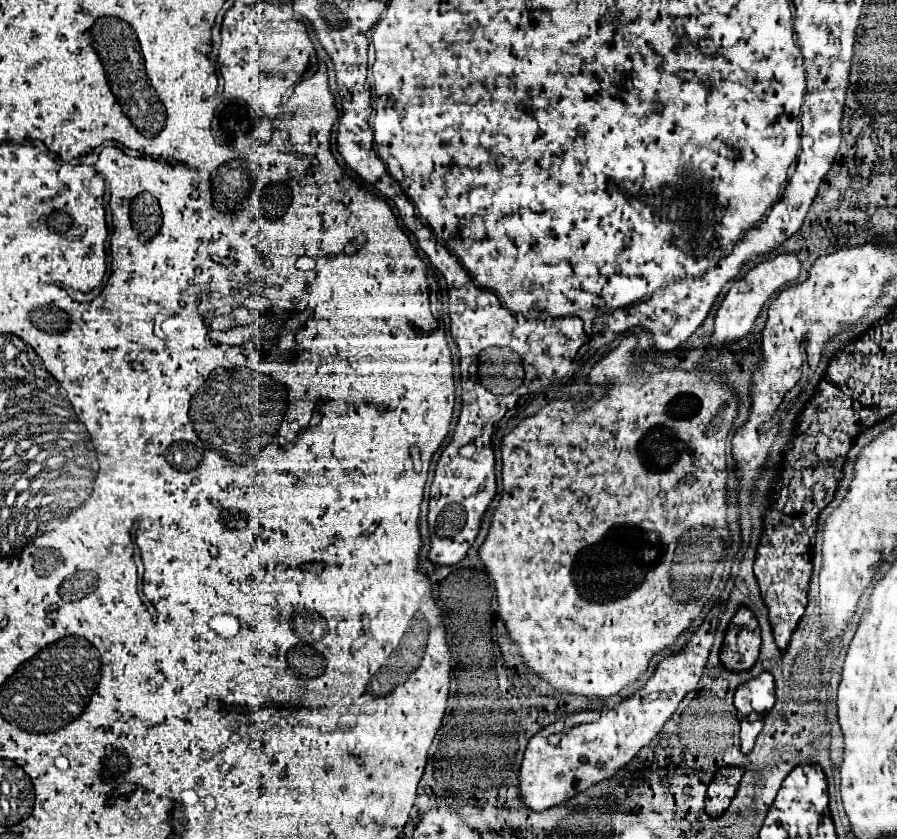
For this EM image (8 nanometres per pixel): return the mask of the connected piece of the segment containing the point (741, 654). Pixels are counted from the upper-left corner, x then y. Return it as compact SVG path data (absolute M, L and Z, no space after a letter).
M739 607L725 631L725 639L721 645L721 663L729 671L747 671L757 661L759 647L759 623L751 609Z

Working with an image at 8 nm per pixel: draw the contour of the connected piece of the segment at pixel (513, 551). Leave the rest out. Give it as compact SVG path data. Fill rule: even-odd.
M625 337L617 347L609 349L605 357L593 367L589 379L591 385L605 385L607 397L597 401L585 411L573 409L571 401L551 401L537 415L523 419L511 433L503 437L501 457L503 457L503 495L499 507L493 513L489 535L479 549L489 575L495 581L497 601L501 609L501 619L511 635L511 639L521 647L523 661L533 673L547 679L555 689L569 691L585 697L609 697L619 693L623 687L633 683L641 673L645 673L649 659L671 645L679 633L683 633L693 617L697 617L703 605L713 597L717 583L721 581L721 557L729 547L729 529L725 521L725 441L733 419L737 417L737 393L733 393L725 383L715 383L713 375L707 371L681 371L665 369L659 377L639 377L633 375L633 349L637 345L635 337ZM695 527L707 527L705 531L693 531Z

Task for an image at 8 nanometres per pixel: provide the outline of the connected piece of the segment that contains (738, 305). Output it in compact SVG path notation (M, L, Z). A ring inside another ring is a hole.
M777 255L775 259L763 261L763 263L755 265L753 269L749 269L747 275L741 281L737 281L737 285L731 285L731 289L725 295L721 307L717 309L715 329L713 329L709 347L721 349L721 347L725 347L729 343L735 343L741 337L745 337L751 331L751 327L753 327L759 311L767 303L767 299L773 293L777 293L783 285L787 285L787 283L791 283L791 281L795 281L799 277L799 267L801 265L799 265L799 259L795 255Z

